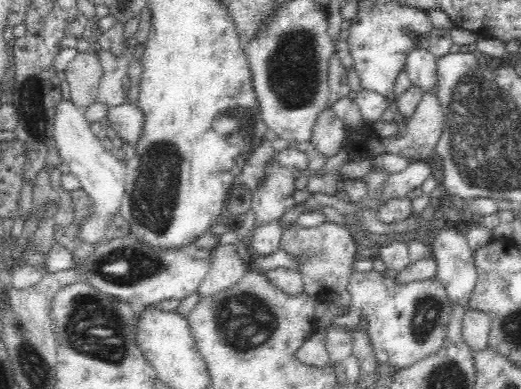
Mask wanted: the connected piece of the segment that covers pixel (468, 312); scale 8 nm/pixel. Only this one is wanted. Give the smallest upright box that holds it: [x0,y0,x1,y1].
[462,308,491,352]

